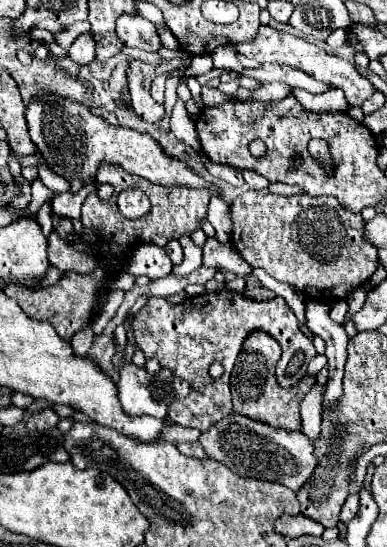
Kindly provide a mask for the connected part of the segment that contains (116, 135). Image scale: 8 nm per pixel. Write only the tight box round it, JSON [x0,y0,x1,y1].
[26,92,208,192]

